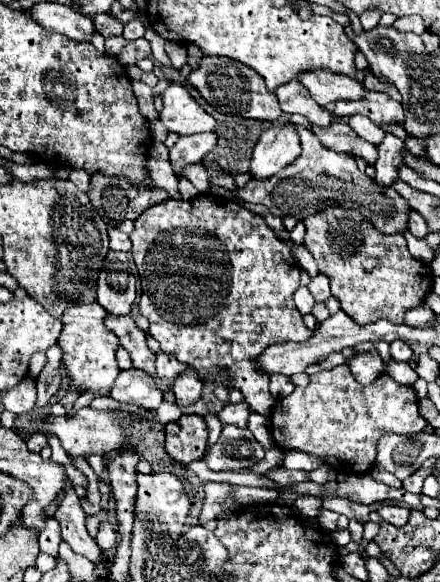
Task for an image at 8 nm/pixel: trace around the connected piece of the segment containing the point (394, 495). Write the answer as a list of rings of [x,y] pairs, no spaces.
[[[362,473],[362,475],[350,475],[348,481],[340,483],[338,491],[330,493],[328,497],[332,497],[332,495],[356,499],[358,503],[364,503],[364,505],[372,505],[376,501],[402,501],[402,503],[410,505],[412,509],[424,509],[422,501],[420,501],[422,493],[416,495],[416,493],[406,491],[404,487],[394,489],[394,487],[384,485],[384,483],[376,483],[366,473]]]

